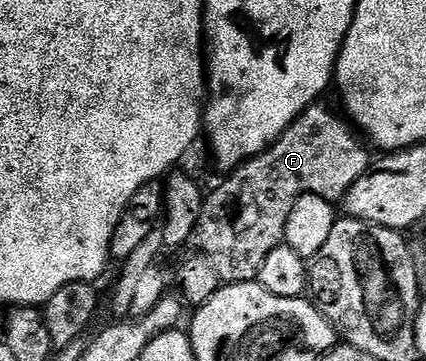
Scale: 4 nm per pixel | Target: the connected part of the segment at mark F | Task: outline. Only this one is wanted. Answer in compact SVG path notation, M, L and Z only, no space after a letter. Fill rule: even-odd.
M321 101L312 103L266 151L259 153L254 159L249 159L246 163L241 164L232 174L225 177L225 180L213 192L210 190L206 194L203 213L199 213L199 225L195 225L195 233L193 234L191 243L192 246L197 246L194 248L200 254L209 258L211 265L215 269L215 273L219 273L222 284L252 283L256 280L259 269L263 269L263 261L267 261L267 253L271 253L271 249L282 246L286 242L291 209L299 197L303 197L304 195L318 195L330 201L344 200L346 193L349 192L349 184L359 181L359 177L363 177L363 173L369 170L371 158L369 159L370 148L367 146L366 140L354 130L348 118L342 117L340 114L337 116L335 112L328 111L323 104L324 102Z

